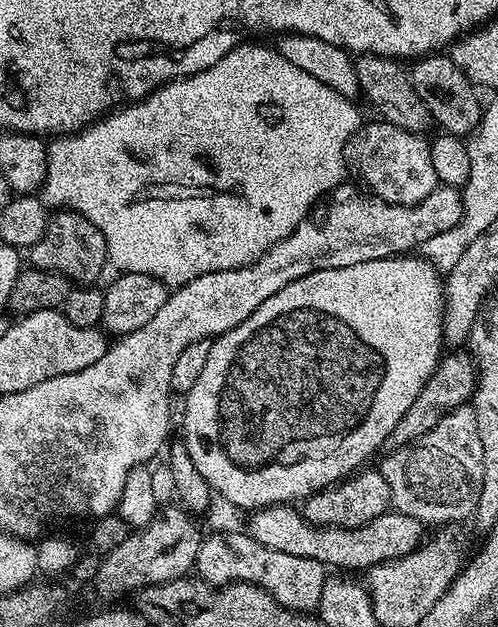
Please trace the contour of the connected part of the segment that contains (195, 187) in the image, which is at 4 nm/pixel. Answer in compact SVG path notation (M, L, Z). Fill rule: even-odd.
M252 43L237 45L206 71L189 77L178 77L155 89L141 101L125 104L77 132L49 140L46 145L48 166L44 184L38 193L45 209L72 209L90 219L90 223L94 223L94 227L102 231L108 248L108 260L113 266L117 265L117 270L150 275L169 287L187 285L190 279L198 279L198 275L206 275L210 271L241 269L244 265L252 265L271 245L277 245L290 236L298 223L311 214L308 212L311 211L312 204L323 193L324 196L331 194L345 180L344 144L351 139L356 128L356 132L361 128L362 120L360 121L360 113L355 105L357 102L353 98L338 95L338 91L326 87L326 83L318 83L314 75L306 75L306 71L294 67L294 63L282 59L275 48L248 44Z

